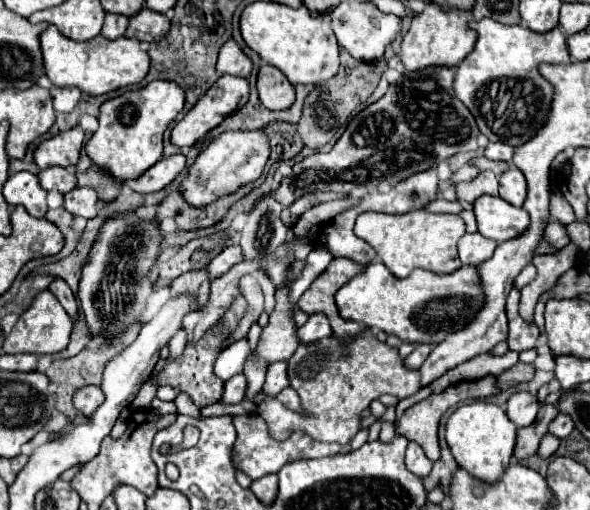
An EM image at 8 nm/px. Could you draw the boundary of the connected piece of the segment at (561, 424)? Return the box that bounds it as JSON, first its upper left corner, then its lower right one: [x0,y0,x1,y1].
[548,413,574,439]

